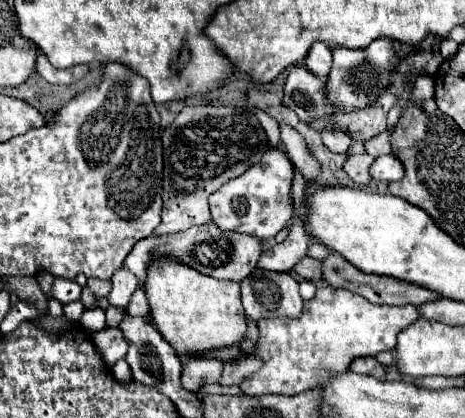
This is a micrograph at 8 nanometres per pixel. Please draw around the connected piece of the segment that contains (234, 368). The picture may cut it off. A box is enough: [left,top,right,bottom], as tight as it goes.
[220,355,262,385]

